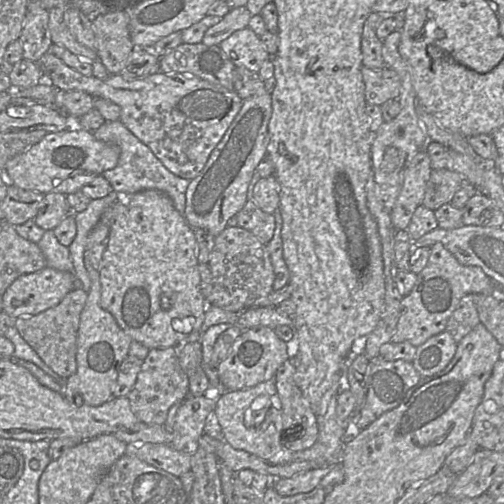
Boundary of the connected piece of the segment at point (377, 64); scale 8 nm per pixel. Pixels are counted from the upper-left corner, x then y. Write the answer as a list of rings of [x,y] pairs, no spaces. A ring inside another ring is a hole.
[[[372,12],[366,19],[361,39],[362,65],[370,69],[382,69],[386,64],[382,55],[383,41],[377,36],[377,28],[383,14]]]

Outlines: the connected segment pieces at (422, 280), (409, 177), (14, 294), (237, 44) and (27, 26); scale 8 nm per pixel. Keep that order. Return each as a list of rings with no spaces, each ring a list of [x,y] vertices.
[[[442,244],[430,249],[426,267],[417,274],[417,281],[409,295],[401,301],[401,313],[392,343],[409,342],[415,347],[446,330],[449,317],[462,297],[467,294],[492,294],[496,283],[478,266],[465,266]]]
[[[422,150],[406,170],[400,194],[390,213],[396,231],[407,231],[415,210],[423,202],[431,173],[430,158],[427,152]]]
[[[50,267],[18,277],[3,295],[3,312],[13,318],[37,315],[74,290],[75,275]]]
[[[248,27],[235,31],[218,46],[235,67],[256,73],[269,56],[260,37]]]
[[[39,3],[28,4],[18,40],[23,46],[23,59],[31,62],[37,62],[51,46],[48,11],[43,9]]]

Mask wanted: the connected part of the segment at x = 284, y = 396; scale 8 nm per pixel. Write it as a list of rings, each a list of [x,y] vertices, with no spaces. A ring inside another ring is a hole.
[[[294,359],[287,360],[275,375],[275,384],[283,413],[283,445],[291,451],[311,448],[317,441],[319,430],[317,416],[309,401],[294,382],[296,366]],[[301,426],[303,436],[293,441],[285,441],[284,434],[291,428]]]

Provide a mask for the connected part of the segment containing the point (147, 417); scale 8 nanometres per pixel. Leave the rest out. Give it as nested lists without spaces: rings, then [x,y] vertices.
[[[155,348],[150,349],[147,357],[144,359],[142,368],[138,374],[136,384],[128,395],[131,410],[139,422],[148,425],[164,426],[169,410],[173,405],[182,403],[189,395],[189,373],[185,372],[179,362],[177,348]]]

